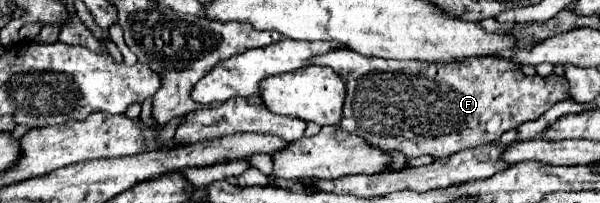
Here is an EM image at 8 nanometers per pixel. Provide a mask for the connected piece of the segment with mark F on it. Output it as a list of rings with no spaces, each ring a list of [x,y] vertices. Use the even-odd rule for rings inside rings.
[[[332,49],[324,55],[316,55],[308,59],[308,65],[328,65],[332,67],[346,85],[346,101],[342,109],[340,129],[346,133],[362,137],[368,145],[384,151],[400,151],[406,157],[432,155],[448,157],[456,151],[480,147],[496,141],[502,133],[516,129],[524,121],[538,119],[544,111],[548,111],[554,103],[568,99],[568,83],[558,75],[532,75],[526,77],[520,73],[520,67],[508,59],[498,57],[478,57],[478,59],[462,59],[452,63],[426,63],[426,61],[396,61],[396,59],[380,59],[366,57],[354,53],[350,49]]]

